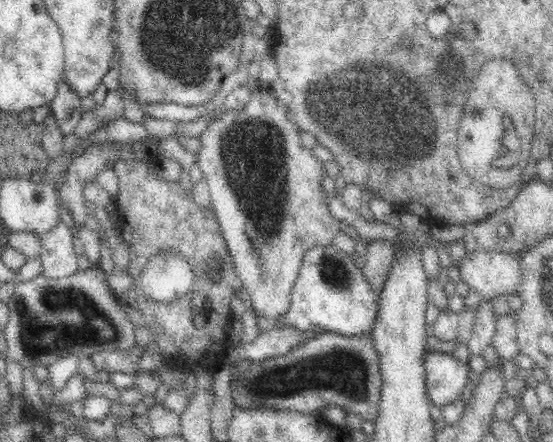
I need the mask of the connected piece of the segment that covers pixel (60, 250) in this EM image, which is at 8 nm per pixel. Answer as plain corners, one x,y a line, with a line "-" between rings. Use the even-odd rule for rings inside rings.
58,220
41,235
41,248
37,259
41,275
50,279
64,279
75,273
77,253
73,248
74,236

